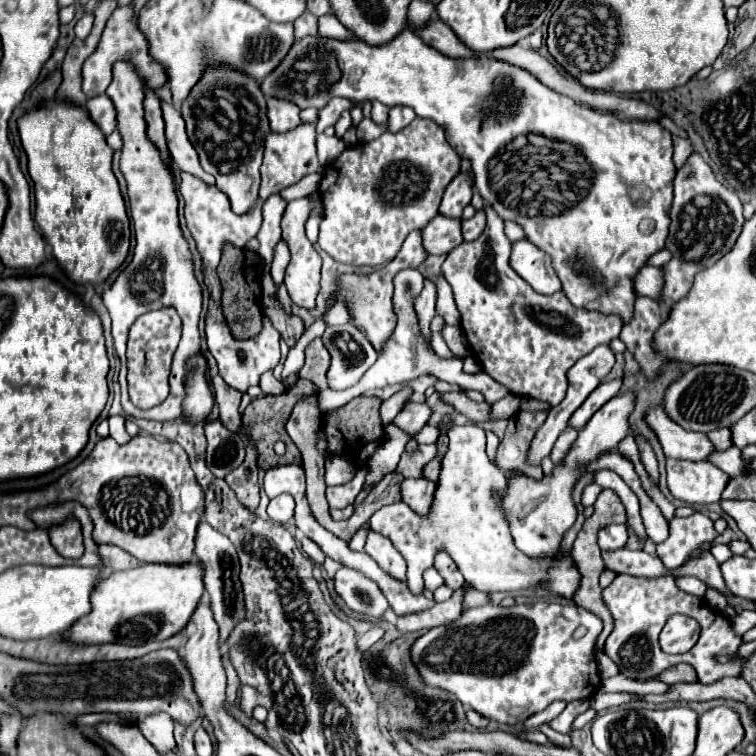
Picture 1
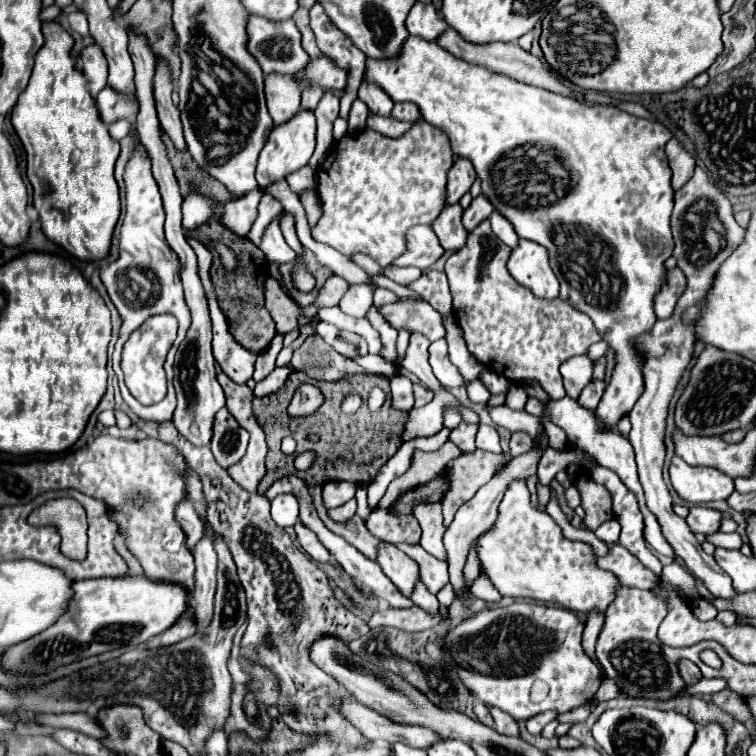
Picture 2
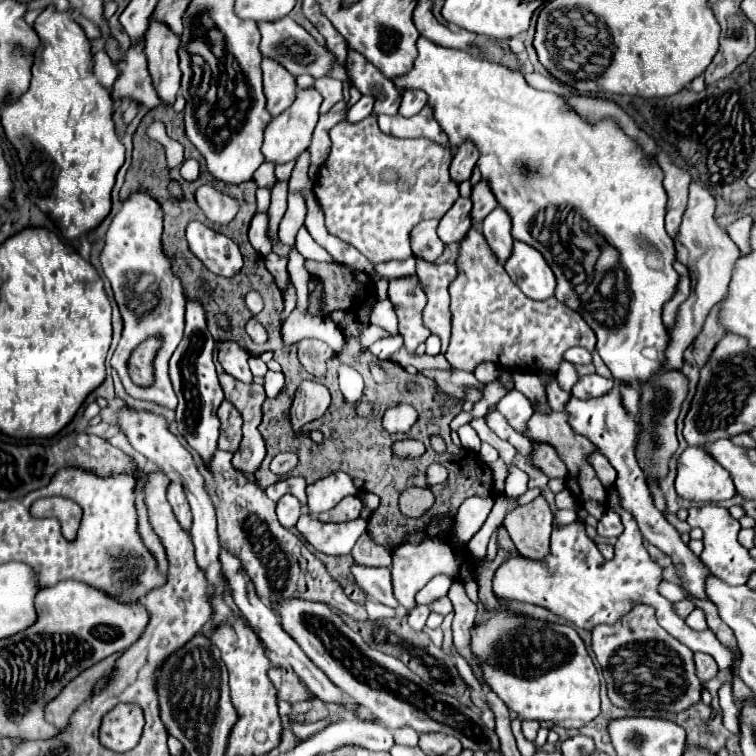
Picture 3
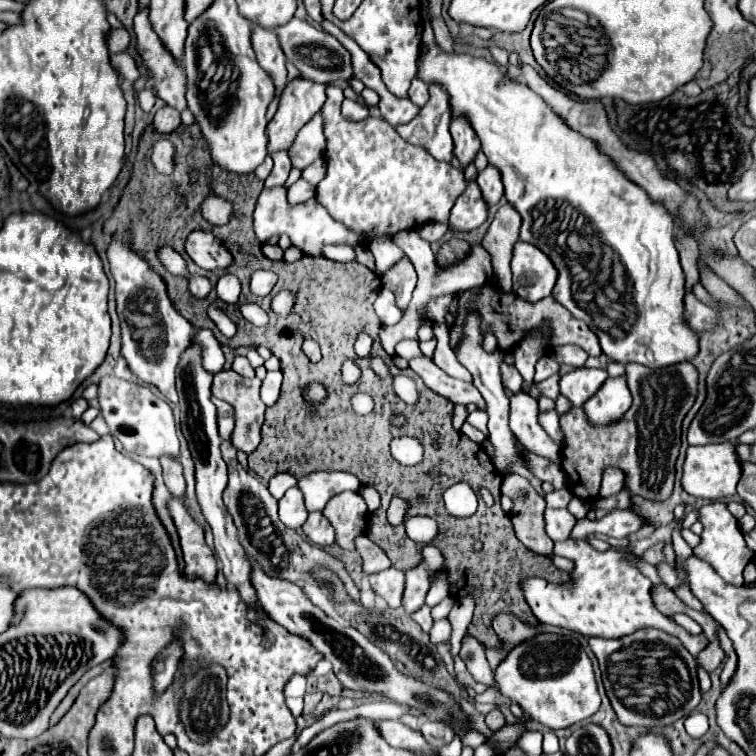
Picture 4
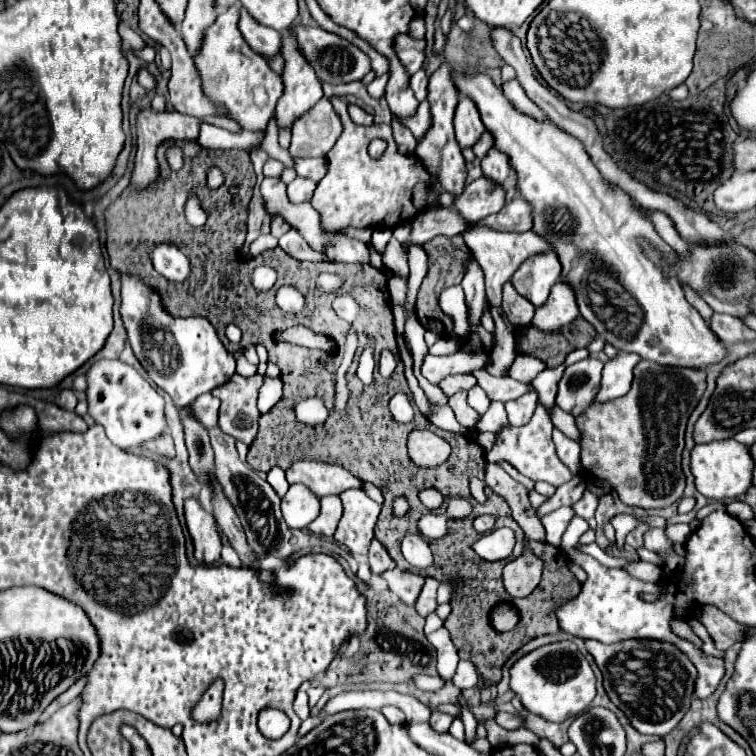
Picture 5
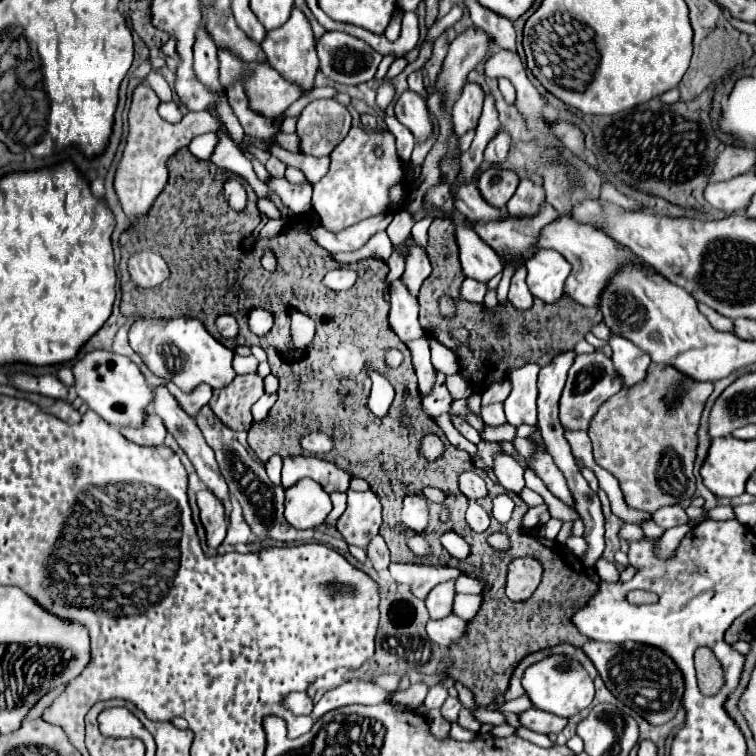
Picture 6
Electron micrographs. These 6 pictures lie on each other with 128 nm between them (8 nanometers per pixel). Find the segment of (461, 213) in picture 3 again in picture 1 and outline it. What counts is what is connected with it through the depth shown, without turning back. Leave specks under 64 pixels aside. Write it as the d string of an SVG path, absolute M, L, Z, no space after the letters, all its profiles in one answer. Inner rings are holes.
M438 214L422 228L422 244L426 254L448 254L452 248L462 244L460 220Z

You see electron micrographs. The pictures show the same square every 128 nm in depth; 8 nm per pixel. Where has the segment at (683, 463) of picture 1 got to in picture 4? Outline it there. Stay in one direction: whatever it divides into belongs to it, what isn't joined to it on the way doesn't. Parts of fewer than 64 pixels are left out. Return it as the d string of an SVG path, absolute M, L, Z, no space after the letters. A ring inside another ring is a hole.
M708 444L708 446L688 446L684 472L682 472L682 488L694 496L704 500L718 500L736 494L736 484L740 480L740 460L734 452L734 444Z

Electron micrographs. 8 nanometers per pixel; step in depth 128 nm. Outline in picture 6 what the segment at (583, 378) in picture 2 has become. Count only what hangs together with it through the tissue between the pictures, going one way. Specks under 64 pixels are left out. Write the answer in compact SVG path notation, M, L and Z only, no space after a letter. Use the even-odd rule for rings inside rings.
M504 380L504 382L494 382L490 384L484 394L482 394L482 404L492 404L492 402L504 402L508 396L510 396L510 380Z

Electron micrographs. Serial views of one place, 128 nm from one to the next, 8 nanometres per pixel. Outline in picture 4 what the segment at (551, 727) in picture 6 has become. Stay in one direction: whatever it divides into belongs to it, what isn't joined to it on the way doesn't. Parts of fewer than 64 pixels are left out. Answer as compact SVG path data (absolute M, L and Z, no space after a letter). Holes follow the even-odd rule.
M492 710L492 712L488 712L486 714L486 726L492 730L492 732L496 732L496 730L500 730L502 726L506 724L506 720L504 720L504 716L502 716L502 712L500 710Z

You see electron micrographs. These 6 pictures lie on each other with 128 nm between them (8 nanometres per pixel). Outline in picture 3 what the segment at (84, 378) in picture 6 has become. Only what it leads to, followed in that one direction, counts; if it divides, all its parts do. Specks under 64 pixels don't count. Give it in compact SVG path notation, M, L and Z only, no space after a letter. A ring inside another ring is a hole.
M120 410L120 430L128 436L130 444L138 452L142 452L160 470L164 470L172 480L178 480L184 486L184 494L186 494L186 500L188 500L188 504L192 508L192 516L194 516L190 536L192 536L192 544L196 550L196 562L206 572L208 566L212 562L216 562L220 556L220 542L218 542L218 534L216 534L214 504L204 488L204 476L198 472L198 468L192 460L192 454L186 448L182 448L182 444L178 442L178 438L174 434L170 434L166 420L156 414L140 412L140 410Z

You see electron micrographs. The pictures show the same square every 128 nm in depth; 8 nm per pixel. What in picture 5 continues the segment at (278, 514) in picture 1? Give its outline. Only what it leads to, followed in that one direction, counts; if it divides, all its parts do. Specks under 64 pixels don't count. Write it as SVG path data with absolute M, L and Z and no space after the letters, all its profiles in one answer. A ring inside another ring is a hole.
M292 484L282 498L282 514L290 528L306 528L320 514L320 500L304 484Z

